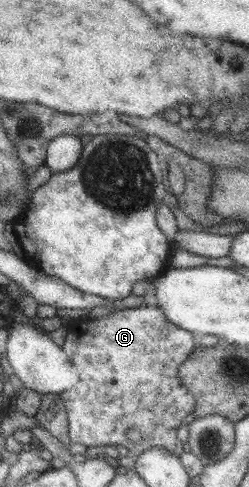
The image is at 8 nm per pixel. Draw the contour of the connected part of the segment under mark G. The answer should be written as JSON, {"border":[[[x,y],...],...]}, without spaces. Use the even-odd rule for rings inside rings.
{"border":[[[157,305],[113,310],[98,320],[84,318],[70,321],[60,348],[76,367],[78,380],[71,389],[59,395],[66,409],[67,433],[72,443],[82,443],[87,448],[122,445],[133,456],[154,447],[163,447],[169,453],[181,455],[186,448],[175,436],[175,431],[183,418],[194,410],[195,398],[183,387],[178,367],[194,347],[191,332],[172,325]],[[129,429],[139,431],[139,442],[127,440],[125,433]]]}

